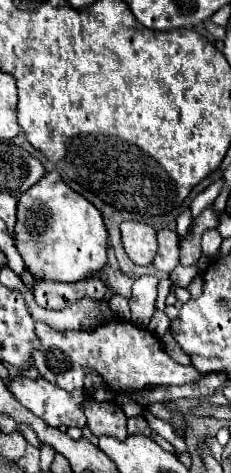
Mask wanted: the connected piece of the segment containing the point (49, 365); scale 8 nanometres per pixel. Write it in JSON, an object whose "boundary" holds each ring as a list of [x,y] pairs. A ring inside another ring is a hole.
{"boundary":[[[112,320],[108,322],[108,326],[100,326],[100,330],[92,332],[56,332],[48,330],[48,326],[44,324],[36,324],[34,332],[40,340],[40,346],[32,350],[34,366],[38,368],[42,378],[52,384],[58,384],[68,392],[82,390],[86,368],[94,368],[112,390],[124,392],[144,390],[148,386],[158,384],[186,384],[202,378],[200,374],[196,374],[196,370],[192,370],[192,366],[182,366],[174,362],[162,350],[158,338],[150,330],[138,328],[124,320]]]}

